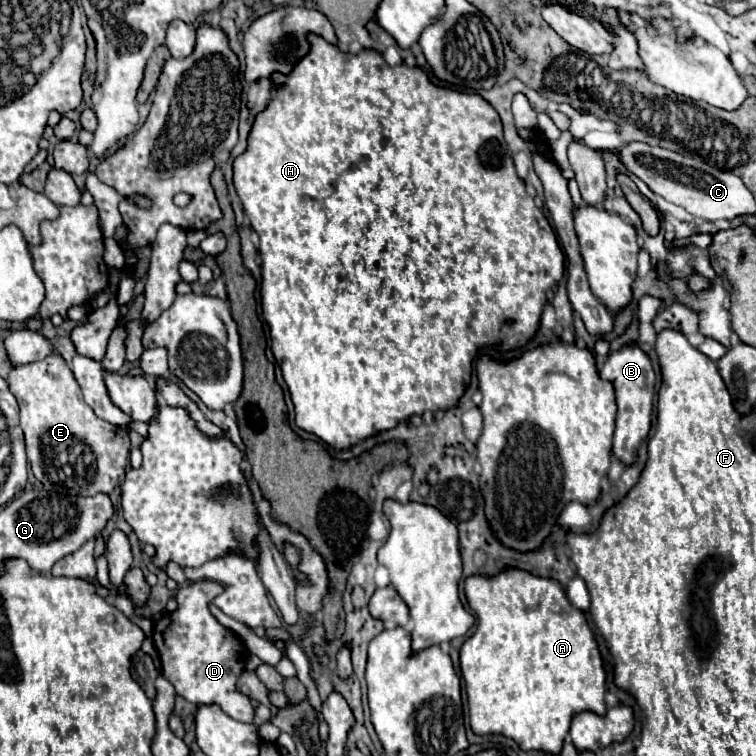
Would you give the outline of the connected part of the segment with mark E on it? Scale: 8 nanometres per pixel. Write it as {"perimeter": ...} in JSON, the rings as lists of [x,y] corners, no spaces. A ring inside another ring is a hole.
{"perimeter":[[[50,354],[44,360],[16,366],[8,376],[8,386],[20,406],[20,426],[26,438],[26,454],[36,480],[40,480],[46,490],[68,496],[96,496],[98,492],[110,494],[128,466],[130,438],[124,430],[98,418],[84,402],[80,386],[64,358],[60,354]]]}

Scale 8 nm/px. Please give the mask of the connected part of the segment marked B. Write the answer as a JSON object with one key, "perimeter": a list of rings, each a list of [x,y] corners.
{"perimeter":[[[628,342],[624,348],[608,354],[600,376],[610,380],[616,390],[618,414],[616,414],[616,430],[614,430],[614,446],[612,446],[614,454],[624,464],[632,464],[634,448],[648,436],[648,430],[650,430],[650,414],[652,414],[654,384],[656,384],[652,360],[636,342]]]}

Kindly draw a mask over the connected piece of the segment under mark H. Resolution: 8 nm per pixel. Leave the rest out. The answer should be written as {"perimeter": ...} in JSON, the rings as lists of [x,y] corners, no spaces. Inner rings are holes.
{"perimeter":[[[308,34],[308,42],[310,42],[310,52],[296,62],[296,66],[292,68],[292,74],[288,74],[288,78],[270,78],[270,102],[266,106],[266,110],[256,114],[256,120],[252,124],[252,130],[248,134],[248,148],[234,160],[234,186],[236,192],[242,200],[244,212],[250,218],[250,226],[254,228],[254,232],[260,238],[258,250],[260,250],[260,258],[262,258],[262,286],[260,286],[260,296],[262,296],[262,318],[268,324],[270,330],[270,338],[272,338],[272,354],[276,358],[276,362],[282,368],[282,376],[284,382],[288,384],[292,402],[294,402],[294,410],[296,410],[296,426],[316,434],[320,440],[324,440],[326,444],[334,446],[334,448],[350,448],[352,444],[356,444],[362,438],[372,436],[374,432],[380,430],[388,430],[394,428],[398,422],[408,420],[412,414],[424,414],[426,410],[438,412],[438,410],[446,410],[452,408],[458,398],[464,394],[466,386],[468,386],[468,378],[472,374],[472,358],[476,356],[476,352],[486,346],[486,344],[498,344],[504,350],[512,350],[518,348],[522,344],[526,344],[540,322],[540,314],[542,308],[546,304],[546,292],[562,278],[564,274],[564,254],[560,250],[560,244],[556,240],[556,234],[552,230],[552,226],[548,224],[544,212],[534,204],[534,198],[526,192],[524,182],[518,178],[516,170],[514,170],[514,162],[512,156],[508,152],[506,142],[502,140],[502,122],[500,116],[496,114],[496,110],[492,108],[490,102],[484,102],[484,98],[480,98],[480,94],[464,94],[464,92],[456,92],[452,88],[446,86],[438,86],[434,82],[430,82],[428,74],[424,68],[420,66],[388,66],[386,60],[382,58],[382,54],[378,54],[376,50],[362,50],[358,54],[346,54],[342,52],[338,46],[326,42],[324,38],[316,36],[316,34]]]}

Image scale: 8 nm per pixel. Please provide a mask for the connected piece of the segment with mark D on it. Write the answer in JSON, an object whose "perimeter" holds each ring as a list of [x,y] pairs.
{"perimeter":[[[212,580],[192,582],[178,590],[176,612],[166,612],[154,624],[154,646],[162,660],[162,674],[174,684],[176,694],[194,704],[218,704],[238,722],[252,722],[256,712],[250,696],[236,688],[240,674],[246,668],[246,644],[210,614],[210,600],[224,592],[224,586]]]}

